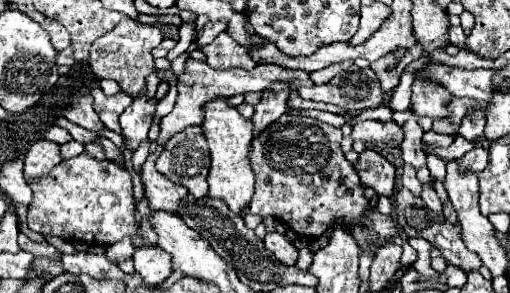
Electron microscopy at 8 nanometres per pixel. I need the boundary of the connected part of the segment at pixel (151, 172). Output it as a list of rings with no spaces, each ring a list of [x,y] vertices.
[[[157,145],[157,149],[149,153],[147,161],[141,165],[141,179],[145,185],[145,197],[149,201],[149,207],[153,211],[173,213],[179,207],[179,201],[183,199],[183,195],[187,195],[187,189],[175,185],[155,169],[155,159],[159,157],[161,151],[163,151],[163,145]]]

